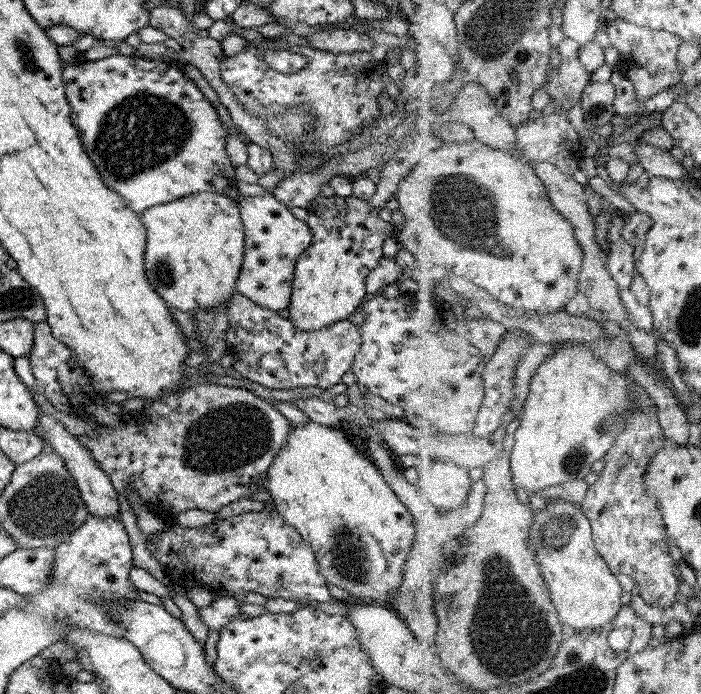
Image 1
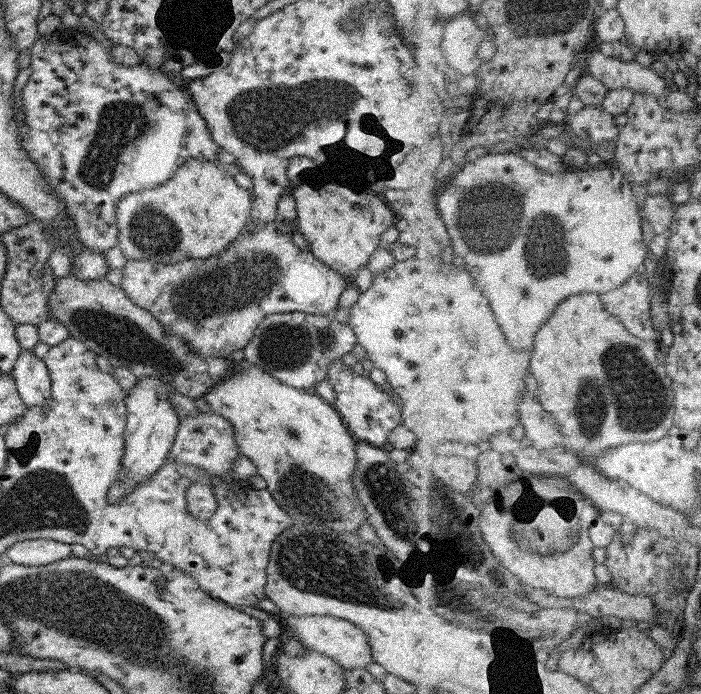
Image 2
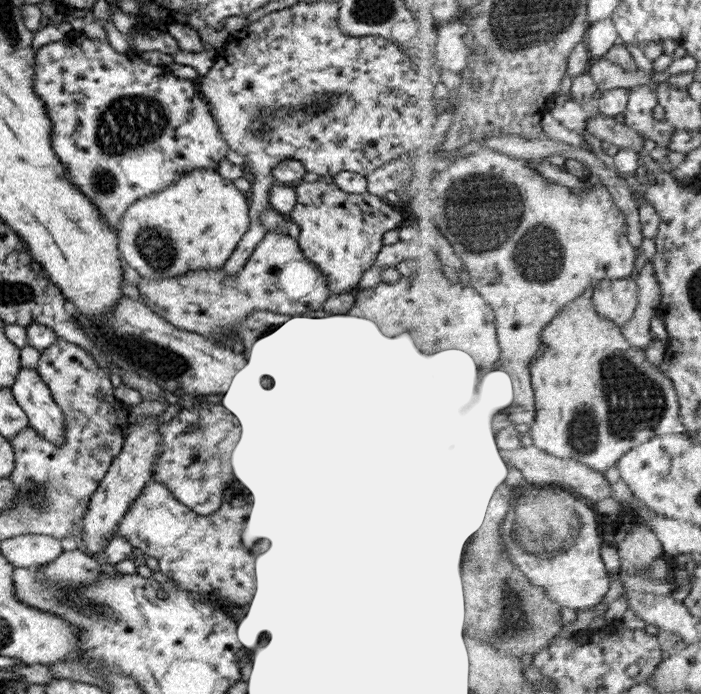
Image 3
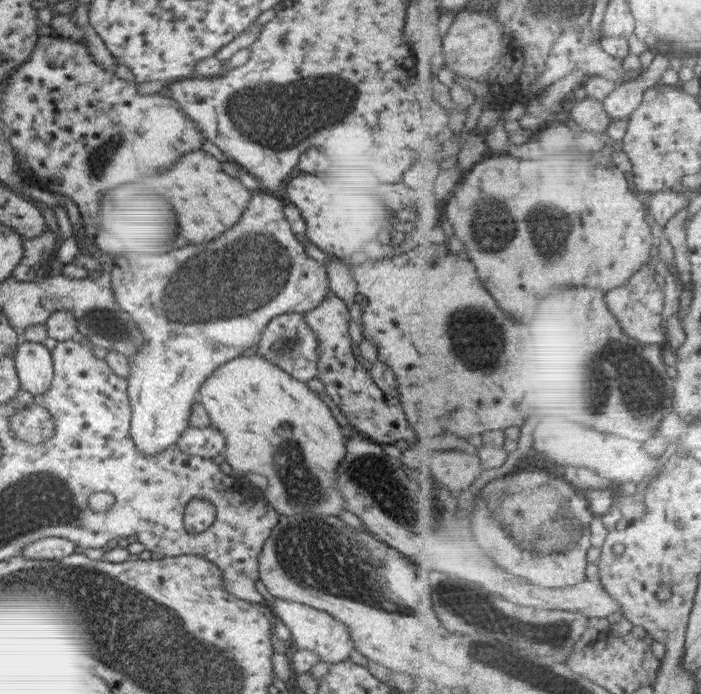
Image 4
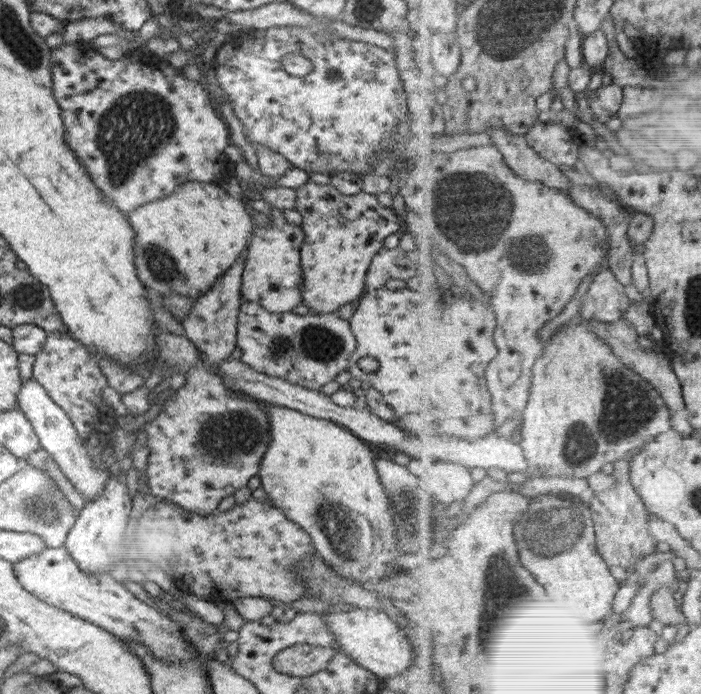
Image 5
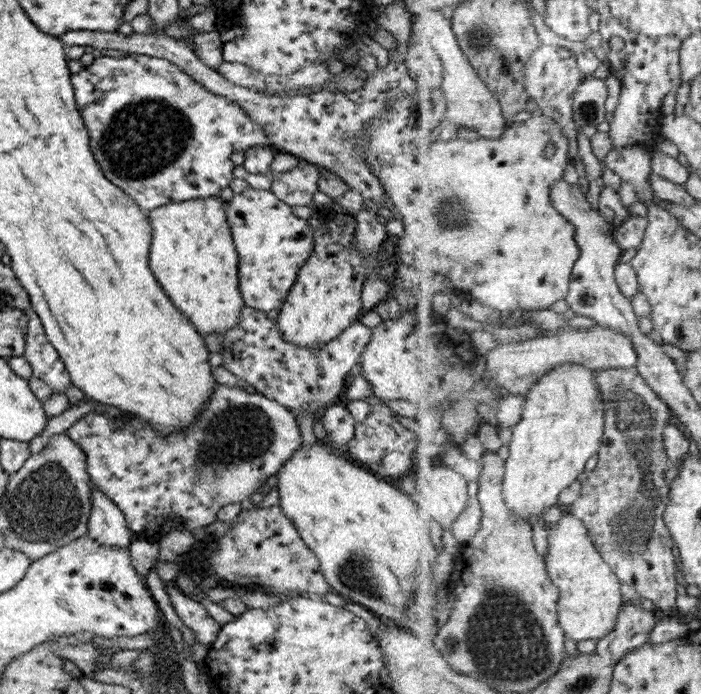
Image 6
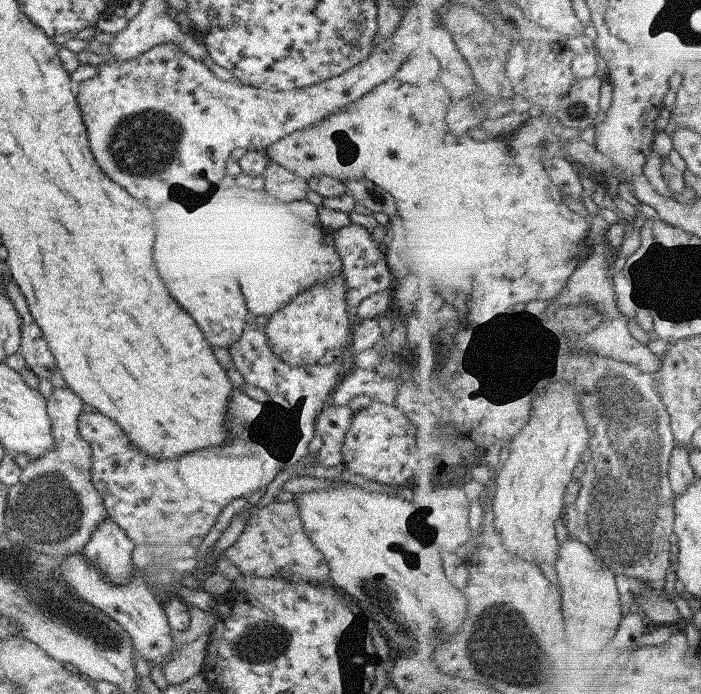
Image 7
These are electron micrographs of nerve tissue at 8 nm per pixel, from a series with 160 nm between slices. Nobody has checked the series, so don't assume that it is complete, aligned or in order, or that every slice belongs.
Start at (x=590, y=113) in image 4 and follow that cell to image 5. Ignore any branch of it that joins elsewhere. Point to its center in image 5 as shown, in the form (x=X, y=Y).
(x=648, y=153)

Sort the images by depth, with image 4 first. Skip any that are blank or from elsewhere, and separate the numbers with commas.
4, 2, 3, 5, 1, 6, 7

